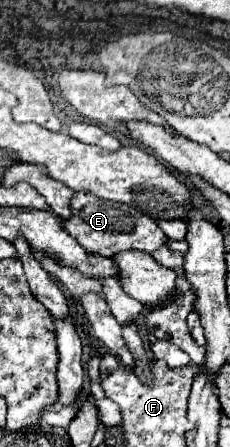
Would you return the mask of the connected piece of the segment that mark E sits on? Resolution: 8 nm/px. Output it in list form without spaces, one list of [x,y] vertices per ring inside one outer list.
[[[77,192],[73,200],[73,216],[65,222],[69,232],[77,238],[77,242],[89,250],[97,252],[101,256],[115,256],[117,252],[123,250],[141,250],[149,252],[153,258],[157,258],[163,266],[171,270],[179,270],[183,266],[183,254],[175,254],[167,244],[169,238],[163,234],[163,230],[157,226],[155,220],[151,220],[145,214],[137,214],[133,208],[123,206],[123,204],[113,204],[109,200],[101,200],[93,194]]]

